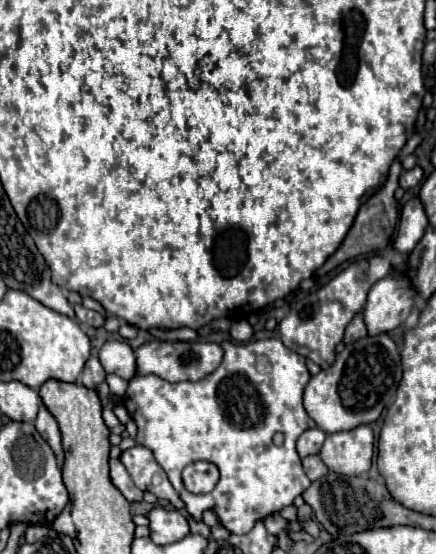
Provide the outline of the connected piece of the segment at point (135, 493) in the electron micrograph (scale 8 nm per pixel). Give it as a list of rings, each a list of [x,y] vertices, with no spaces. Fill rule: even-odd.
[[[111,459],[111,461],[109,461],[109,467],[111,467],[111,481],[113,481],[113,485],[115,485],[129,501],[135,501],[135,503],[137,503],[137,501],[143,501],[143,491],[133,485],[133,481],[129,479],[129,473],[127,473],[127,469],[123,467],[123,463],[121,463],[119,459]]]

